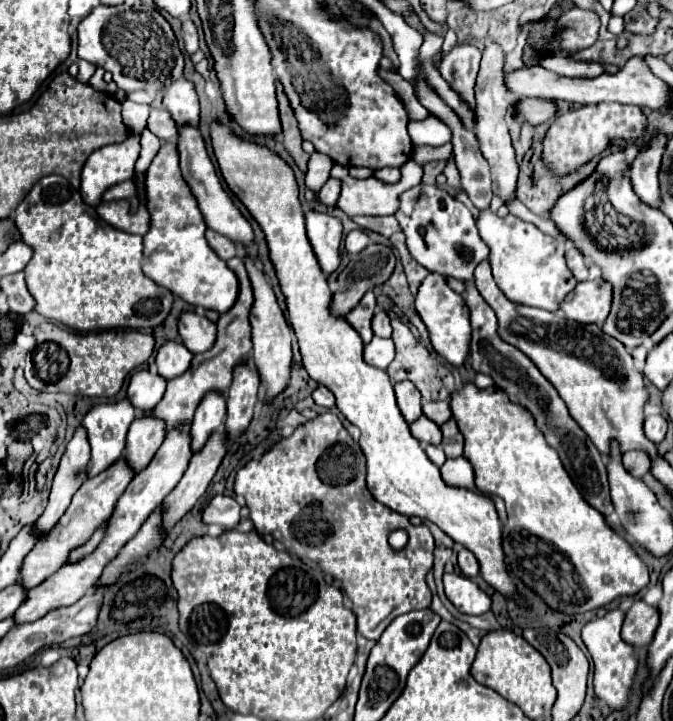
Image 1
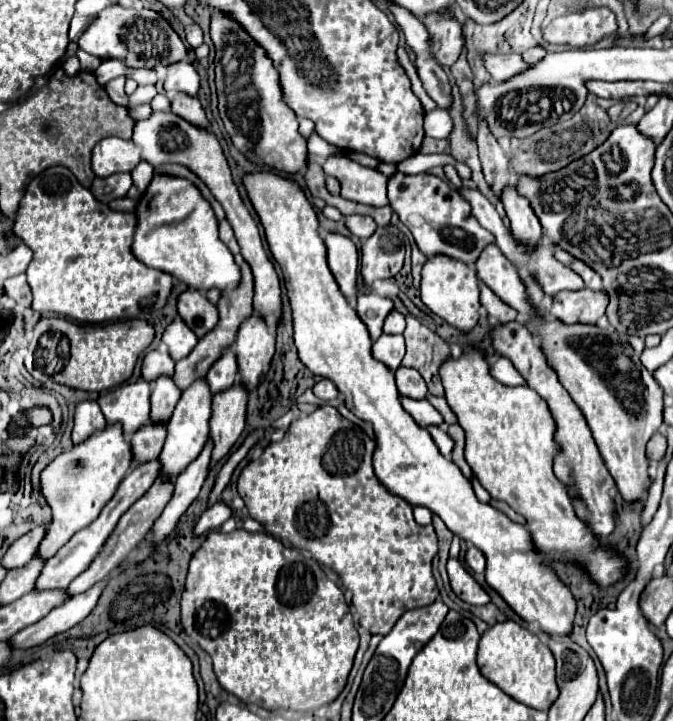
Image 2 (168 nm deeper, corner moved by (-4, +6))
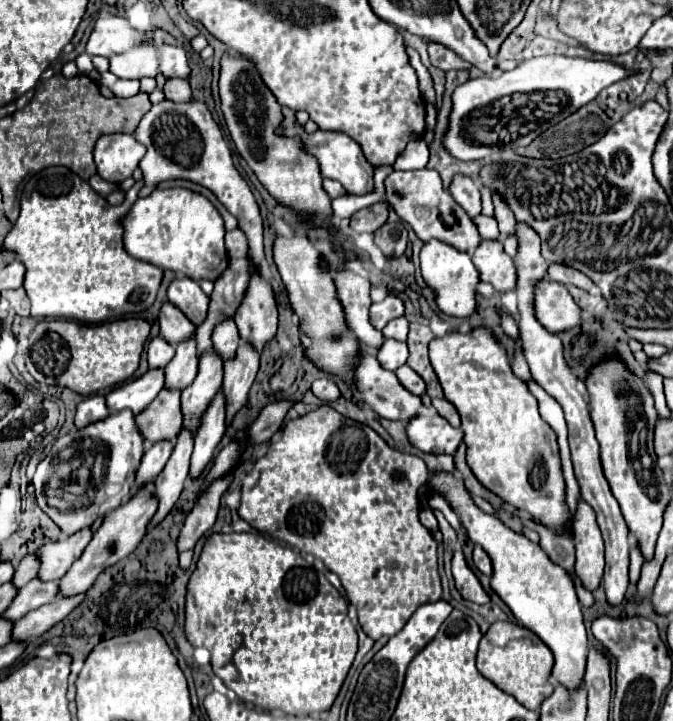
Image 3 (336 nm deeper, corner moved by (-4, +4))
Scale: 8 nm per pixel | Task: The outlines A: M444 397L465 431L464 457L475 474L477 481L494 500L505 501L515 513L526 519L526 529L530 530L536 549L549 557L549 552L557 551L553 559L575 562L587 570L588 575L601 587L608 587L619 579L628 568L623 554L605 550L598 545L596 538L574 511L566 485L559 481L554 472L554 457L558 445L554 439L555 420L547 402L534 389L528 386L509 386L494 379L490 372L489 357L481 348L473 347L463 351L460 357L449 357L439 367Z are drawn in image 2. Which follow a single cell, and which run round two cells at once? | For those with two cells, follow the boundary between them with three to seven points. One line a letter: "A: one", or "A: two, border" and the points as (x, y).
A: one

